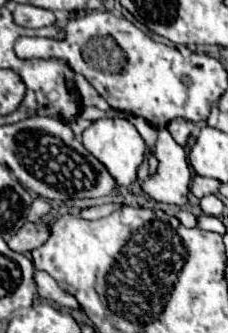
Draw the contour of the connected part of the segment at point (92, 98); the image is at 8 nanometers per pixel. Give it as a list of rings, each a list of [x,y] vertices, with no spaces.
[[[75,74],[74,82],[80,96],[80,104],[83,107],[97,107],[103,111],[115,110],[108,105],[103,97],[81,75]]]

